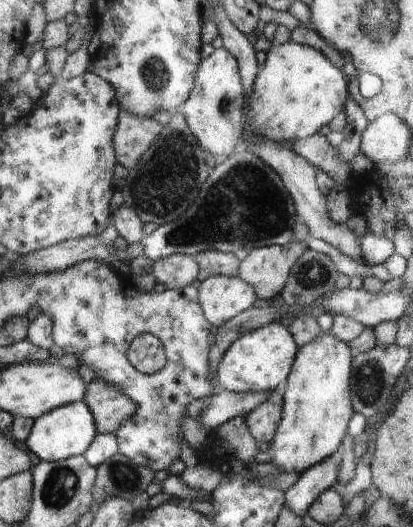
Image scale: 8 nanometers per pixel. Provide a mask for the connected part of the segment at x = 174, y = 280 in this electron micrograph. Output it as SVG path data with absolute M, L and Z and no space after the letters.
M174 254L155 262L155 278L168 289L186 289L198 280L200 272L202 267L193 255Z

